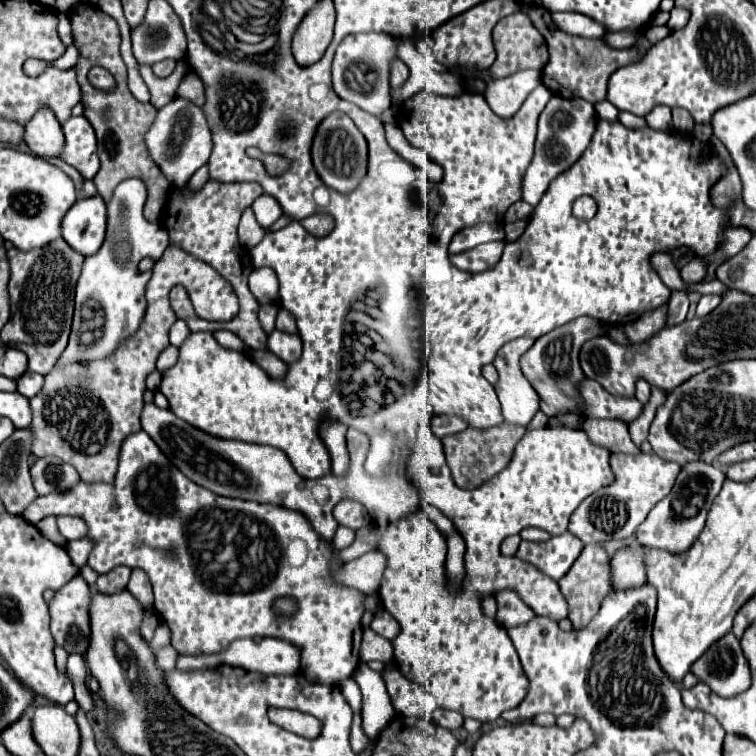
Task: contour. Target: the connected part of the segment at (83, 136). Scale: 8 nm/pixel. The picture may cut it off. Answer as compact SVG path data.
M70 117L66 125L62 125L66 135L66 149L62 159L76 167L84 179L92 179L100 167L96 155L96 135L86 117Z

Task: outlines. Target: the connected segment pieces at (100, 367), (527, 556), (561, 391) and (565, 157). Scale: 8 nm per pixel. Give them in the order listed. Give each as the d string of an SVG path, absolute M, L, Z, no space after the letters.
M178 247L166 249L154 265L146 289L148 309L138 333L124 341L110 359L88 365L74 363L68 365L68 369L62 369L64 373L52 369L52 373L46 375L42 393L30 399L34 413L30 425L34 431L32 453L36 457L60 457L74 465L86 483L114 481L122 441L142 429L140 413L144 407L142 395L146 391L146 377L156 369L158 355L170 345L168 331L176 321L176 313L170 307L168 293L174 283L182 283L188 289L196 313L204 319L228 321L238 313L238 297L224 277L214 273L206 263L180 253Z
M566 531L562 535L550 537L548 541L540 541L540 543L522 541L516 557L532 563L542 573L558 581L562 575L568 573L572 563L578 559L582 547L584 543L578 541L578 537L574 537L570 531Z
M580 317L580 319L574 319L562 327L556 327L554 331L546 333L546 335L538 337L536 343L522 355L520 369L522 369L524 377L532 383L536 393L540 395L540 399L542 399L540 409L544 411L546 417L554 417L554 413L560 409L566 409L570 413L578 411L578 409L574 409L574 401L570 401L570 393L574 393L574 385L578 381L582 381L582 377L584 377L580 363L578 363L578 353L586 339L594 339L598 335L604 335L604 323L600 323L592 317Z
M574 99L572 103L550 103L538 121L538 139L536 139L536 153L534 159L526 171L524 177L524 195L522 201L530 205L538 205L542 195L546 193L548 185L564 173L568 167L572 167L578 157L588 147L594 131L596 131L598 119L592 103L586 103L582 99Z

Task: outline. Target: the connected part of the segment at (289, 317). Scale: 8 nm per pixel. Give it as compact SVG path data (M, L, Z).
M280 307L280 311L278 311L276 327L278 327L280 331L286 331L286 333L296 333L296 331L298 331L298 329L296 329L296 319L294 319L294 315L292 315L288 309L284 309L284 307Z

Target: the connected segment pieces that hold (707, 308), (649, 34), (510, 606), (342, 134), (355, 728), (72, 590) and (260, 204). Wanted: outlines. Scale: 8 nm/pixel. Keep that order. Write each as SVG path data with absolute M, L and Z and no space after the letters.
M702 295L698 309L696 309L696 317L706 317L708 313L712 313L718 307L720 301L722 301L720 295Z
M652 25L652 27L648 27L648 29L646 29L644 37L646 37L648 41L652 41L652 45L654 45L654 43L662 41L668 33L670 33L670 29L668 29L666 25L664 25L664 27L656 27L656 25Z
M502 589L496 593L496 603L498 603L498 611L496 611L496 621L504 627L504 629L512 629L518 625L524 625L526 621L530 621L536 613L518 597L516 591L512 589Z
M332 113L320 123L312 145L312 161L318 175L330 189L338 193L352 193L360 185L368 171L368 145L348 115Z
M354 715L354 723L352 723L352 735L350 735L350 745L354 749L356 755L360 755L366 747L368 747L370 739L362 733L362 727L360 727L360 715Z
M76 575L70 583L56 591L50 601L50 629L56 645L68 653L84 655L90 645L90 599L92 591L88 583Z
M268 193L260 195L260 197L252 203L252 209L254 209L254 213L256 213L258 225L260 225L264 231L270 231L270 227L272 227L272 225L278 221L278 217L282 215L280 203L278 203L272 195L268 195Z

